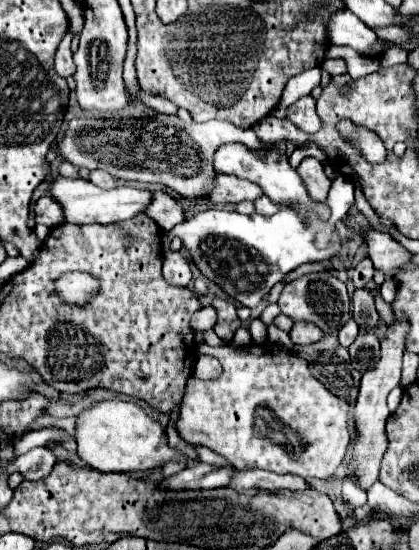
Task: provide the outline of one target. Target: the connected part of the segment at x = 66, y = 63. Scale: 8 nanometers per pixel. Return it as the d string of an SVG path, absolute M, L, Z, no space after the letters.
M68 30L66 36L62 38L58 50L56 50L56 64L54 64L56 72L62 78L68 78L68 76L72 76L76 72L76 64L72 60L72 52L70 52L70 42L72 42L72 32Z

